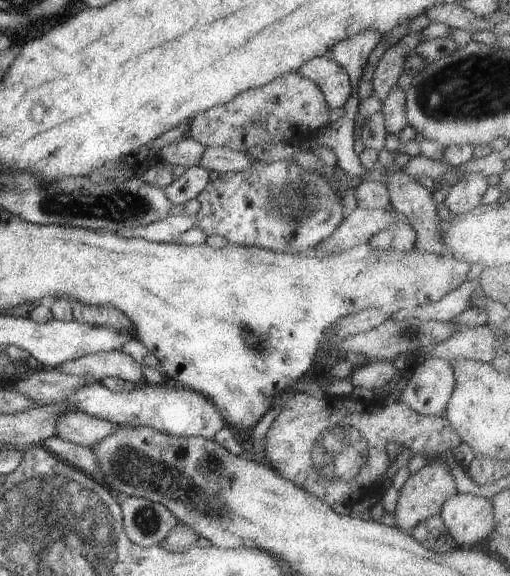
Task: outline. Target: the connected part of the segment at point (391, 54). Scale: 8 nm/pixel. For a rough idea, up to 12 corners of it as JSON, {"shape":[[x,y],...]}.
{"shape":[[407,34],[380,57],[373,92],[384,102],[406,69],[406,55],[424,41]]}

